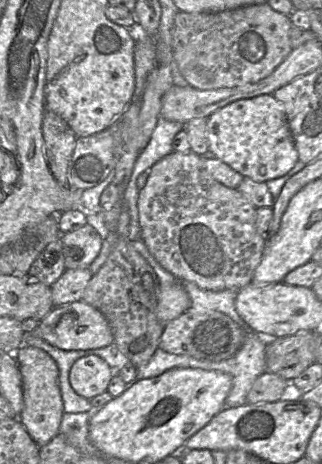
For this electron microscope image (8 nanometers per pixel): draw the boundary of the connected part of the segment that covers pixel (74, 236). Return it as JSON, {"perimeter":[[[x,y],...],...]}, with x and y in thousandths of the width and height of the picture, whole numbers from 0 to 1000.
{"perimeter":[[[276,483],[189,506],[202,580],[276,578],[304,552],[317,515]]]}

